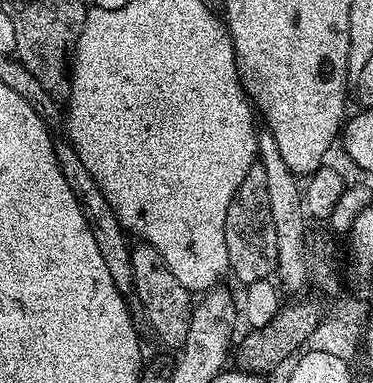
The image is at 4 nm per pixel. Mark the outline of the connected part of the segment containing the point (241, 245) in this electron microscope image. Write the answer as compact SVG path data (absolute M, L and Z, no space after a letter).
M258 163L250 167L229 205L225 217L225 239L230 274L242 286L268 279L276 272L277 235L272 223L272 209L269 208L265 169Z

